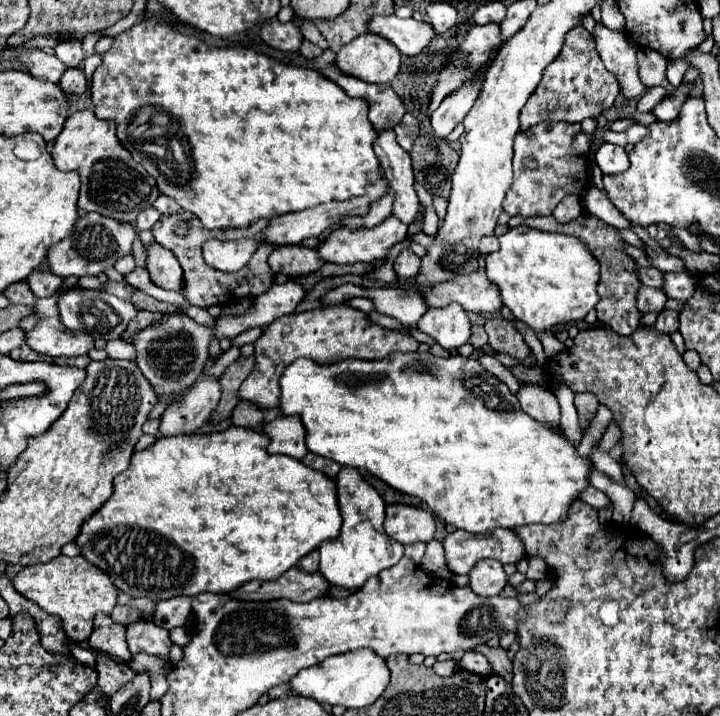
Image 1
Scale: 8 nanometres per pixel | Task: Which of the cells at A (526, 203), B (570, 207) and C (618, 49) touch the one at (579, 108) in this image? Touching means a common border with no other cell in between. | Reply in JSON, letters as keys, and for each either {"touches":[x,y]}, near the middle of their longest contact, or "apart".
{"A":{"touches":[550,119]},"B":"apart","C":{"touches":[604,63]}}

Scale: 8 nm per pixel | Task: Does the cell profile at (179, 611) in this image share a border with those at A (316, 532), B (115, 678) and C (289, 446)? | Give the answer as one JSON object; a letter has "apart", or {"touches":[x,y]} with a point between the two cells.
{"A":{"touches":[173,597]},"B":"apart","C":"apart"}

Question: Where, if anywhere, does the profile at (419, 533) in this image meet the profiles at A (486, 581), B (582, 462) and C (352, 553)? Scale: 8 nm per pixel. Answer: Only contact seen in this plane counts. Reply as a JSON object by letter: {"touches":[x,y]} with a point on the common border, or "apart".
{"A":"apart","B":{"touches":[431,512]},"C":{"touches":[386,532]}}

